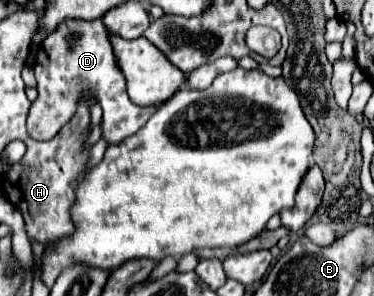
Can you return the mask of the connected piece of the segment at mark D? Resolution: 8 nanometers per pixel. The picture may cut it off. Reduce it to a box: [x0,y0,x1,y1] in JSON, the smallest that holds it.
[31,21,155,145]

